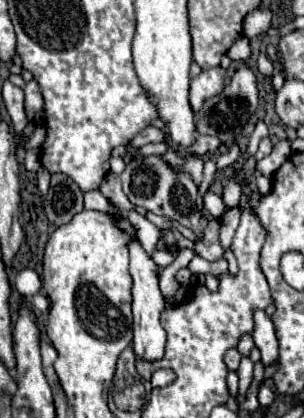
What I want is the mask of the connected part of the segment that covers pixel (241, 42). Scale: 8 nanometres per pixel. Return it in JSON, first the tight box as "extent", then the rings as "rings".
{"extent":[228,35,250,61],"rings":[[[242,35],[228,51],[228,57],[232,61],[246,61],[250,57],[250,39],[246,35]]]}

